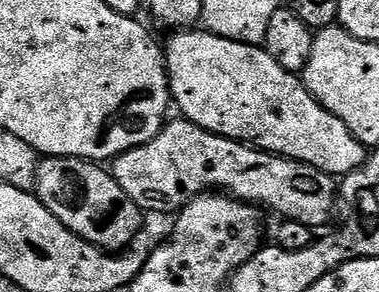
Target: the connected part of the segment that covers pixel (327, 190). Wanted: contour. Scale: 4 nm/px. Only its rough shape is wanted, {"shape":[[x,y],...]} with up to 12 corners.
{"shape":[[186,120],[110,163],[140,210],[222,192],[312,228],[337,182]]}

